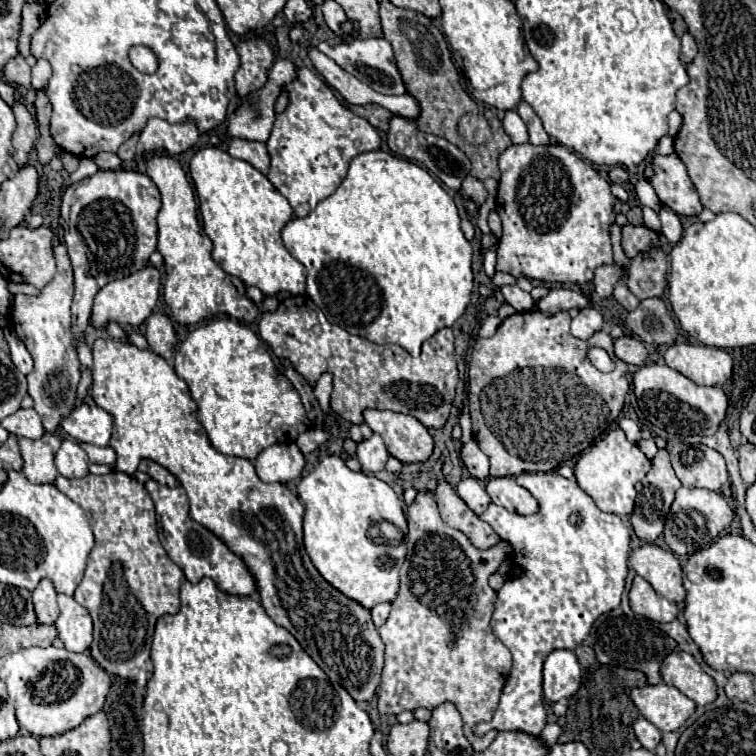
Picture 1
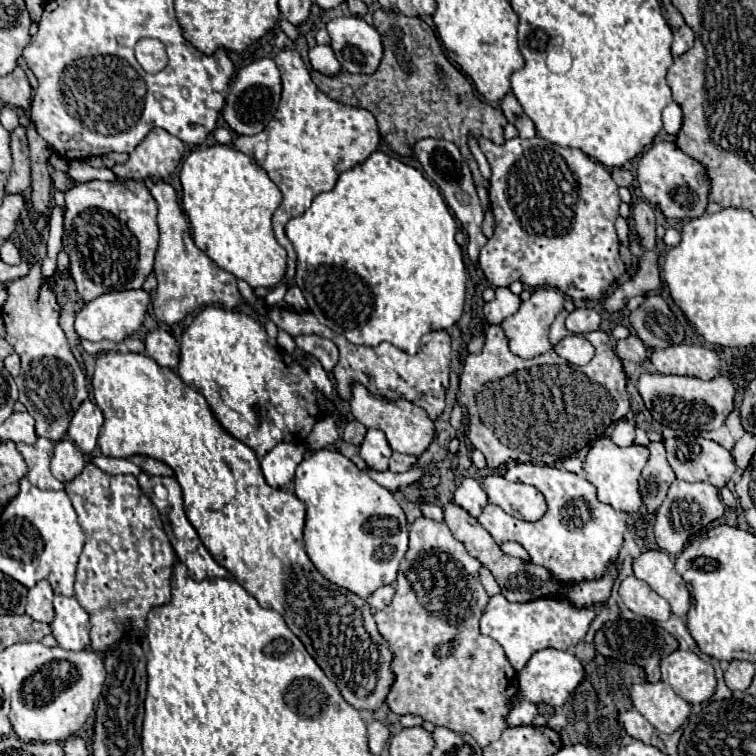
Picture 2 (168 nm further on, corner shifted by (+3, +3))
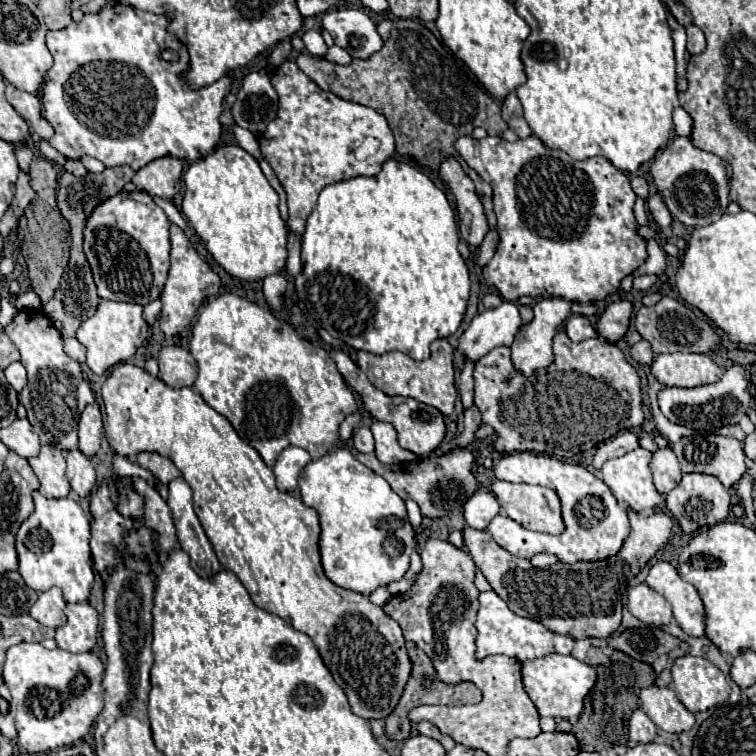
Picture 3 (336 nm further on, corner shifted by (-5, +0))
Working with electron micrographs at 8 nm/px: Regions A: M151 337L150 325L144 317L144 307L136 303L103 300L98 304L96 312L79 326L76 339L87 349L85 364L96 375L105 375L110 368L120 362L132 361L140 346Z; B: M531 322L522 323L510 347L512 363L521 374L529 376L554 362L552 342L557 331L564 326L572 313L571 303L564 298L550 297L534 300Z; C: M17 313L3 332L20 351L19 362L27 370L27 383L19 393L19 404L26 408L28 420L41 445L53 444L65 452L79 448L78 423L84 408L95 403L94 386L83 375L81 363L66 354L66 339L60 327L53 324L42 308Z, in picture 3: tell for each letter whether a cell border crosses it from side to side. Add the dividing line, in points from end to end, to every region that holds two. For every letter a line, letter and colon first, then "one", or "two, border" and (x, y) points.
A: one
B: one
C: one

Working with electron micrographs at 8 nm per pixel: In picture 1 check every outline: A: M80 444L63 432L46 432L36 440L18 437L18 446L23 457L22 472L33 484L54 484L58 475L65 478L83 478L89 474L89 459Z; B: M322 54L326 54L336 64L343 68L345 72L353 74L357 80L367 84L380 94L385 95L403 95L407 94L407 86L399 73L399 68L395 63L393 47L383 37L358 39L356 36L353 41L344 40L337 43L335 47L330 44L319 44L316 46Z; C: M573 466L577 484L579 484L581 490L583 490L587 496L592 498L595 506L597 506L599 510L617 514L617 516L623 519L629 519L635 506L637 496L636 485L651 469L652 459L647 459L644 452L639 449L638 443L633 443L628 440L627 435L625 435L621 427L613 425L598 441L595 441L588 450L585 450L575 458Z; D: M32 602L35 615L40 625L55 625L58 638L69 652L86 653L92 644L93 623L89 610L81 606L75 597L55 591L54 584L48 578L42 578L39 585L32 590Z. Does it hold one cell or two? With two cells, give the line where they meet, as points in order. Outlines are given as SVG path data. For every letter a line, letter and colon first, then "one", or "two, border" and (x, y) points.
A: two, border (64, 436), (54, 453), (53, 459), (59, 474)
B: one
C: one
D: two, border (58, 593), (56, 599), (59, 612), (54, 624)

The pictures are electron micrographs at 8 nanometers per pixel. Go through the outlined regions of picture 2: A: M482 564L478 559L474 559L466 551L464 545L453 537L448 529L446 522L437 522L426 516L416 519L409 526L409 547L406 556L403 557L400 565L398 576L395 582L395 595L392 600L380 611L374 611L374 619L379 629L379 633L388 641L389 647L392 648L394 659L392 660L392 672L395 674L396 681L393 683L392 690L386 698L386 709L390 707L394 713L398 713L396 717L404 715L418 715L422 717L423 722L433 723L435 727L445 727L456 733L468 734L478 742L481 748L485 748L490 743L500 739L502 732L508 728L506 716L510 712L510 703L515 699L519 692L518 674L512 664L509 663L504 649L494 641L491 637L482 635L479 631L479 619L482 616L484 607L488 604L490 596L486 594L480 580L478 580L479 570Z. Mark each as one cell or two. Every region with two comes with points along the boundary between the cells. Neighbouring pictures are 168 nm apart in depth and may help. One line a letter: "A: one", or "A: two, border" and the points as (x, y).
A: one

